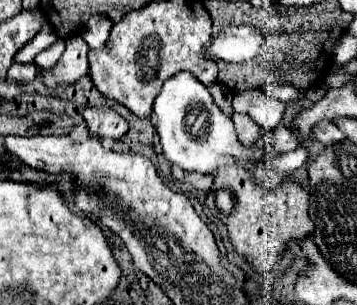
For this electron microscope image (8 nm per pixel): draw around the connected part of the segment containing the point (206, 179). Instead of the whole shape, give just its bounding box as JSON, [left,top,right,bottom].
[173,166,213,192]

